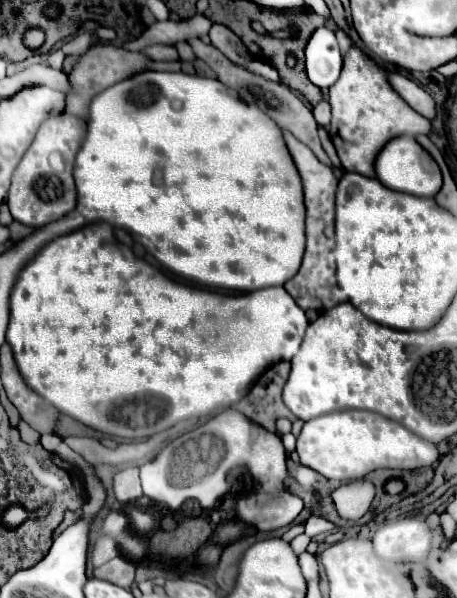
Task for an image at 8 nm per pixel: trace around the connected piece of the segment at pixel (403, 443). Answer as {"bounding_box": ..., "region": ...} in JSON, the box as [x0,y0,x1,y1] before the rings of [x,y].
{"bounding_box":[296,411,438,481],"region":[[[338,411],[314,417],[304,423],[296,441],[300,463],[318,471],[326,479],[354,481],[380,467],[420,469],[438,461],[438,449],[430,441],[420,439],[396,421],[372,411]]]}

